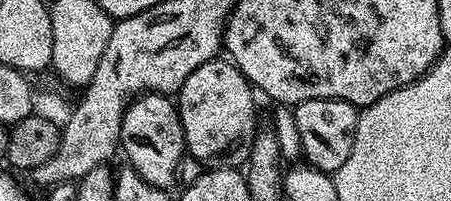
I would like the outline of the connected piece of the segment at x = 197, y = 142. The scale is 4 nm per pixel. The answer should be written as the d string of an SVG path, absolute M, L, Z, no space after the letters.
M213 58L198 66L178 93L178 119L187 155L209 162L244 148L258 132L255 98L248 79L227 59Z

